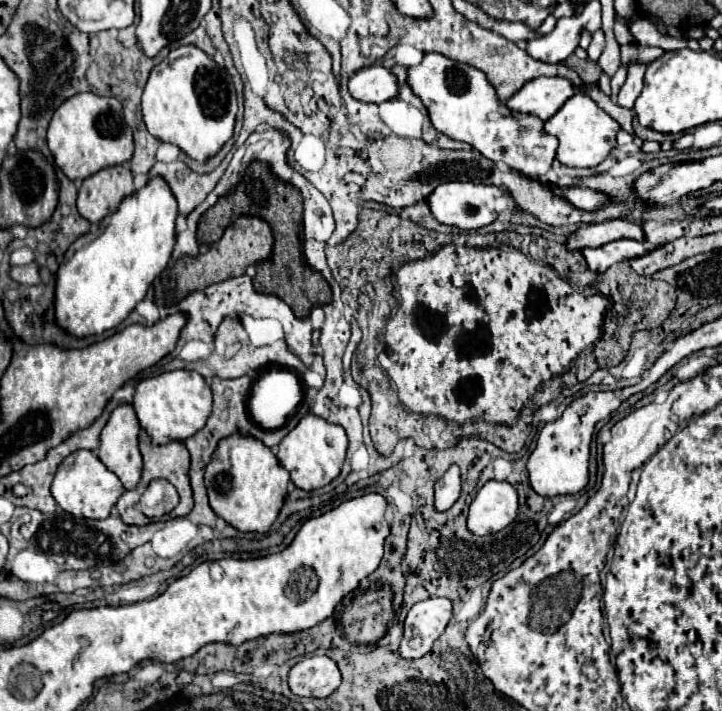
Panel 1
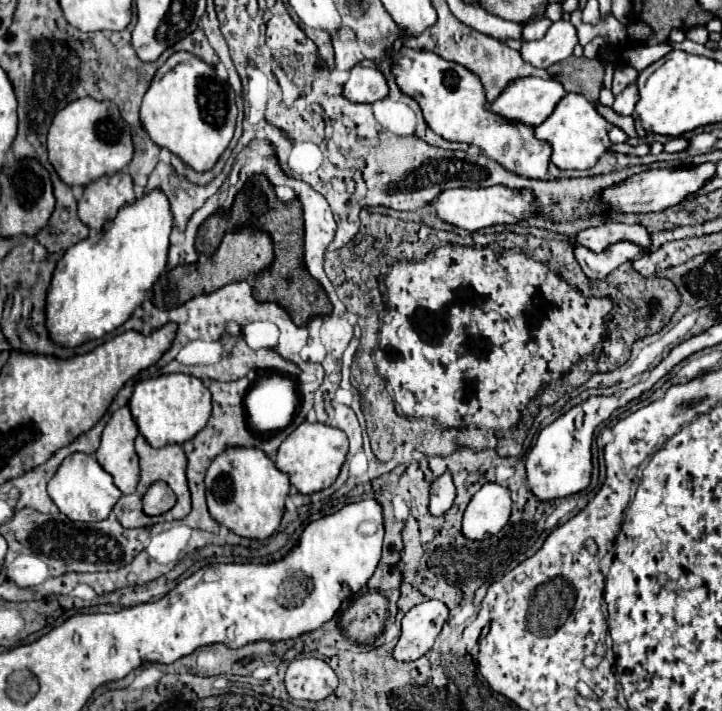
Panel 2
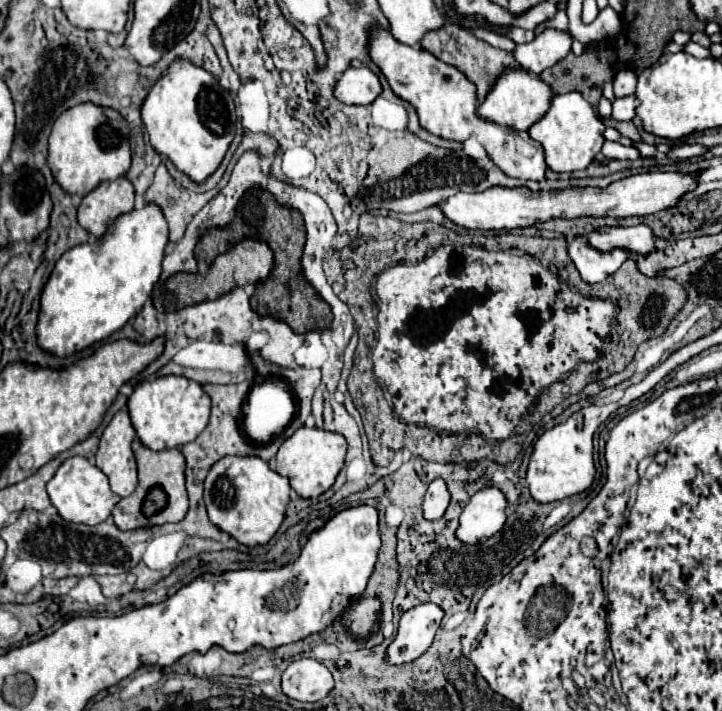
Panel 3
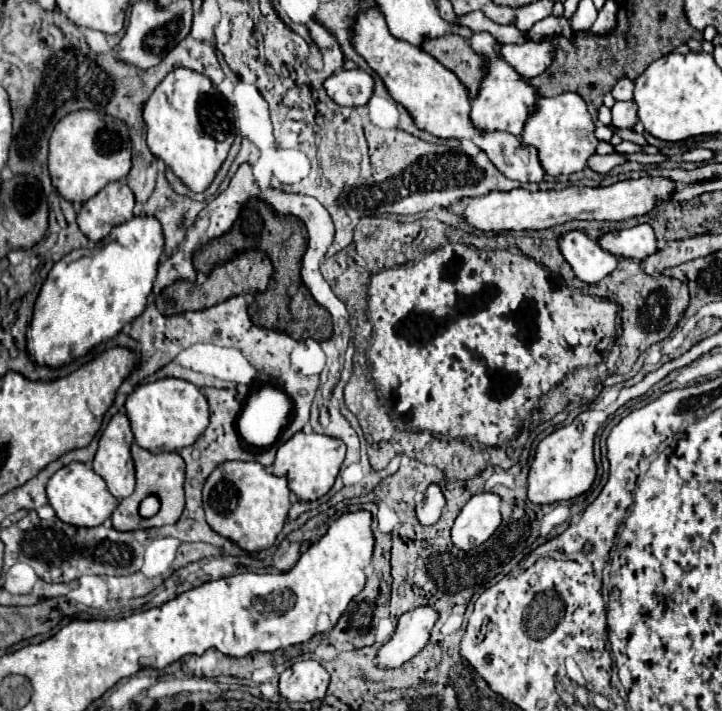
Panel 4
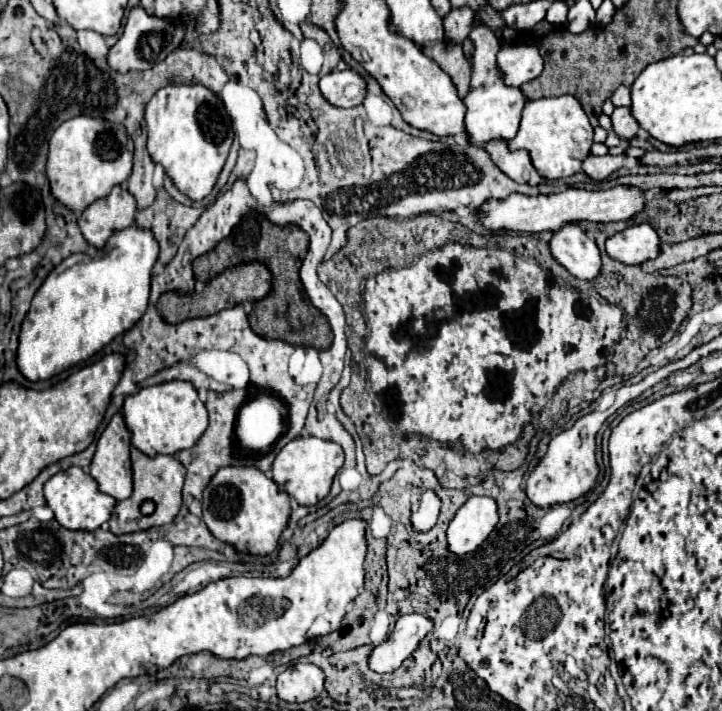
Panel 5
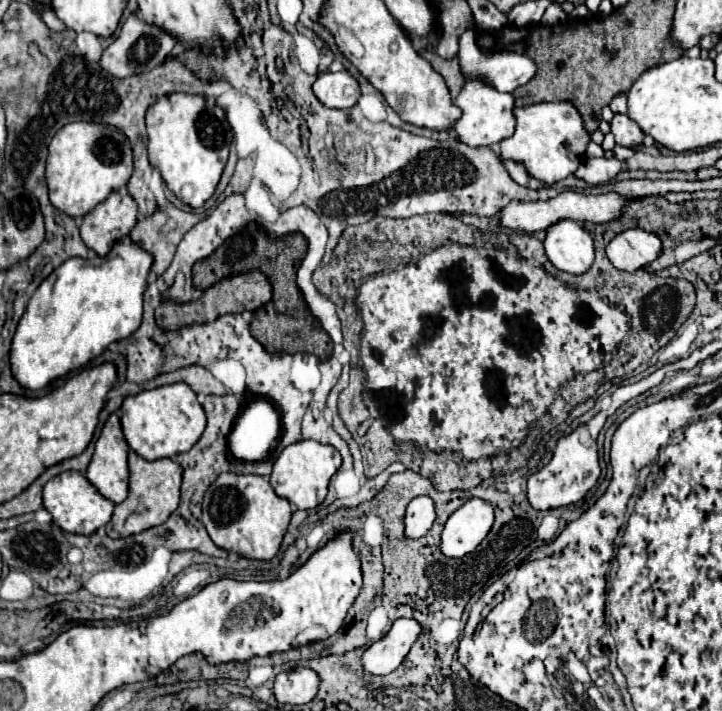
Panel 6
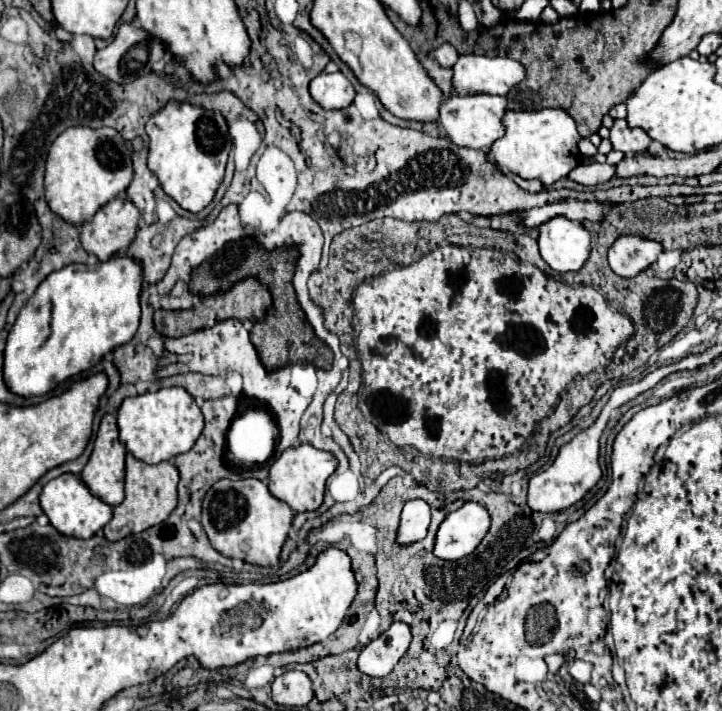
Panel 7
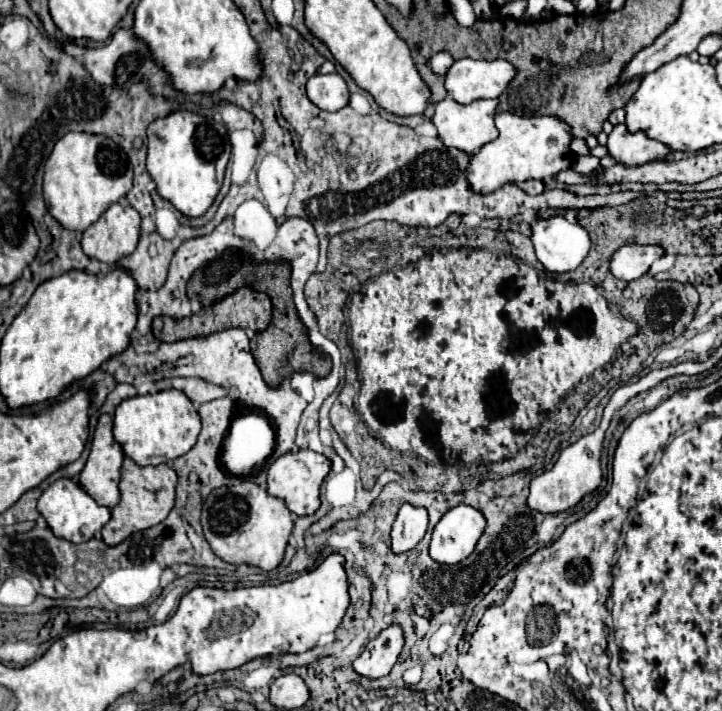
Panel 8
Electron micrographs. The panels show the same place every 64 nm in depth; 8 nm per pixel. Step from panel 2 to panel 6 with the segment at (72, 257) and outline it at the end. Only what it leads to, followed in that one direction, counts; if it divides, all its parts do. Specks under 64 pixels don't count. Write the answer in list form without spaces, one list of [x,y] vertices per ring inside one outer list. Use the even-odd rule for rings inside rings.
[[[132,240],[116,242],[100,266],[68,258],[32,294],[10,346],[10,370],[24,390],[42,390],[92,358],[112,342],[132,336],[142,320],[142,298],[152,256]]]

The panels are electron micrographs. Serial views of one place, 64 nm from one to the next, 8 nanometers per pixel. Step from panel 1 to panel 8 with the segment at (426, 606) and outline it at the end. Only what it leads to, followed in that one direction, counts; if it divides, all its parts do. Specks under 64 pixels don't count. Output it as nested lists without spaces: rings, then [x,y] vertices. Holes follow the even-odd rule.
[[[392,624],[366,644],[364,652],[352,662],[352,666],[364,678],[382,678],[396,664],[402,646],[404,646],[402,628]]]

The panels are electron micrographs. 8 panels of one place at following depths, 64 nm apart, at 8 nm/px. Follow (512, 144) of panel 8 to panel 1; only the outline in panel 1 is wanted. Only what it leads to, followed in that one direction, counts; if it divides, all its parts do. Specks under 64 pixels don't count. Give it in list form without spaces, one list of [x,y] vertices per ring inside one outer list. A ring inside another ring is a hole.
[[[574,94],[564,102],[564,106],[544,122],[544,132],[558,138],[556,160],[564,166],[574,168],[596,168],[616,146],[616,132],[620,130],[618,122],[610,118],[602,108],[596,106],[586,94]]]

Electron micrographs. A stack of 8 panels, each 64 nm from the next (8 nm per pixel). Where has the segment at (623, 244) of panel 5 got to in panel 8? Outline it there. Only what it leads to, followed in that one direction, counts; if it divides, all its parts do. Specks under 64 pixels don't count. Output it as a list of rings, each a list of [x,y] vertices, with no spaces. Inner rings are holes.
[[[630,244],[630,246],[622,246],[610,262],[610,270],[618,280],[624,282],[632,282],[640,276],[644,276],[652,262],[656,258],[660,258],[664,254],[664,250],[660,246],[638,246],[638,244]]]

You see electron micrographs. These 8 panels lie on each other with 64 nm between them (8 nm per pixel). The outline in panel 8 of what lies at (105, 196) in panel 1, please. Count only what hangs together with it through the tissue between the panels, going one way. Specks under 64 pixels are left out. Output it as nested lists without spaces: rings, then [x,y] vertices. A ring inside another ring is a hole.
[[[116,202],[82,234],[80,240],[88,258],[114,264],[132,254],[138,238],[140,214],[128,202]]]

